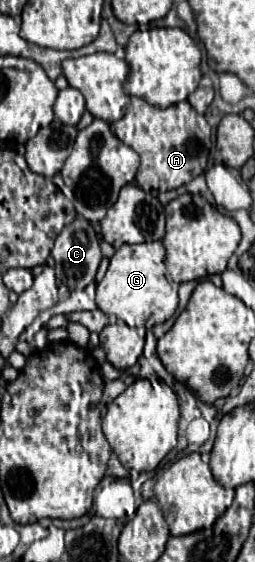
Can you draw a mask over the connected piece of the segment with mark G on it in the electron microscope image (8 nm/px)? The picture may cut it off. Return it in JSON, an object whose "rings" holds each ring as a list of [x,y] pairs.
{"rings":[[[151,241],[151,243],[139,243],[139,245],[121,245],[115,255],[111,257],[109,269],[105,277],[97,283],[97,307],[119,321],[125,321],[129,327],[153,327],[157,323],[165,323],[173,313],[177,311],[177,295],[181,283],[175,283],[171,279],[165,265],[165,245],[161,241]]]}

